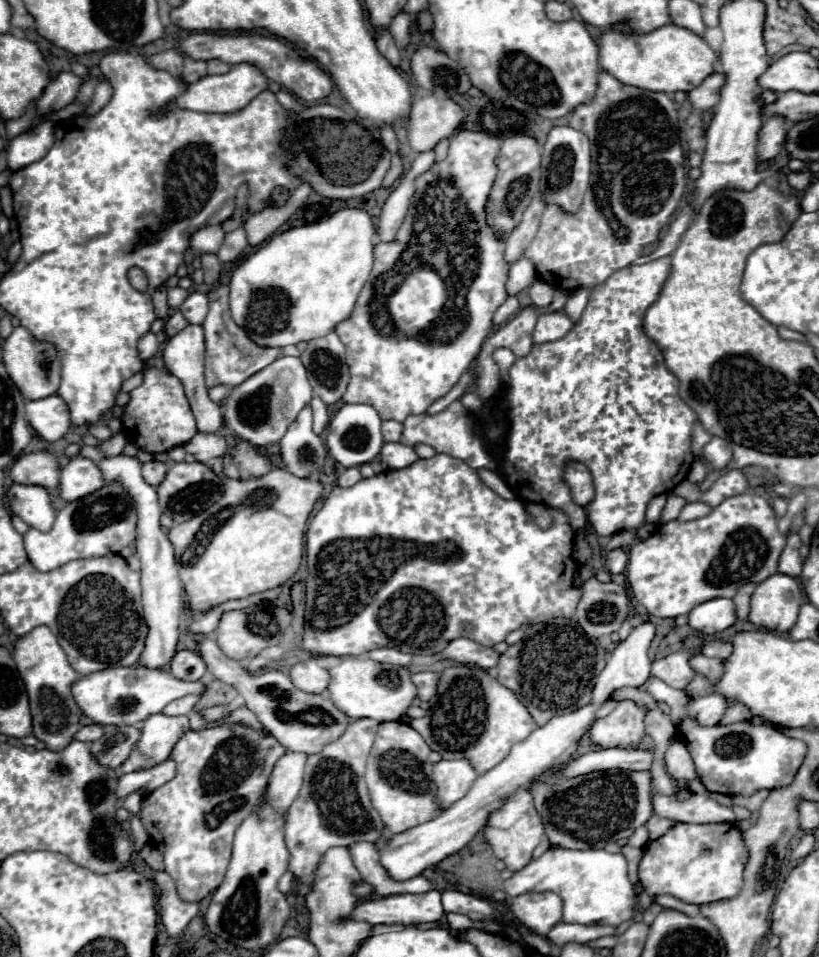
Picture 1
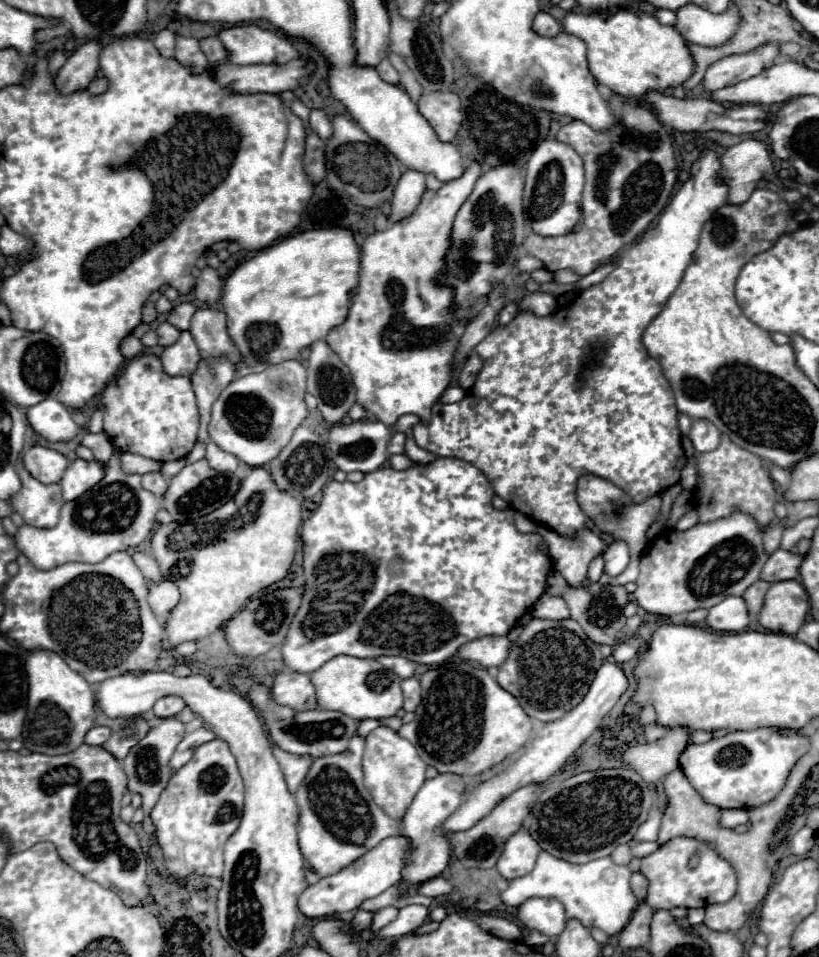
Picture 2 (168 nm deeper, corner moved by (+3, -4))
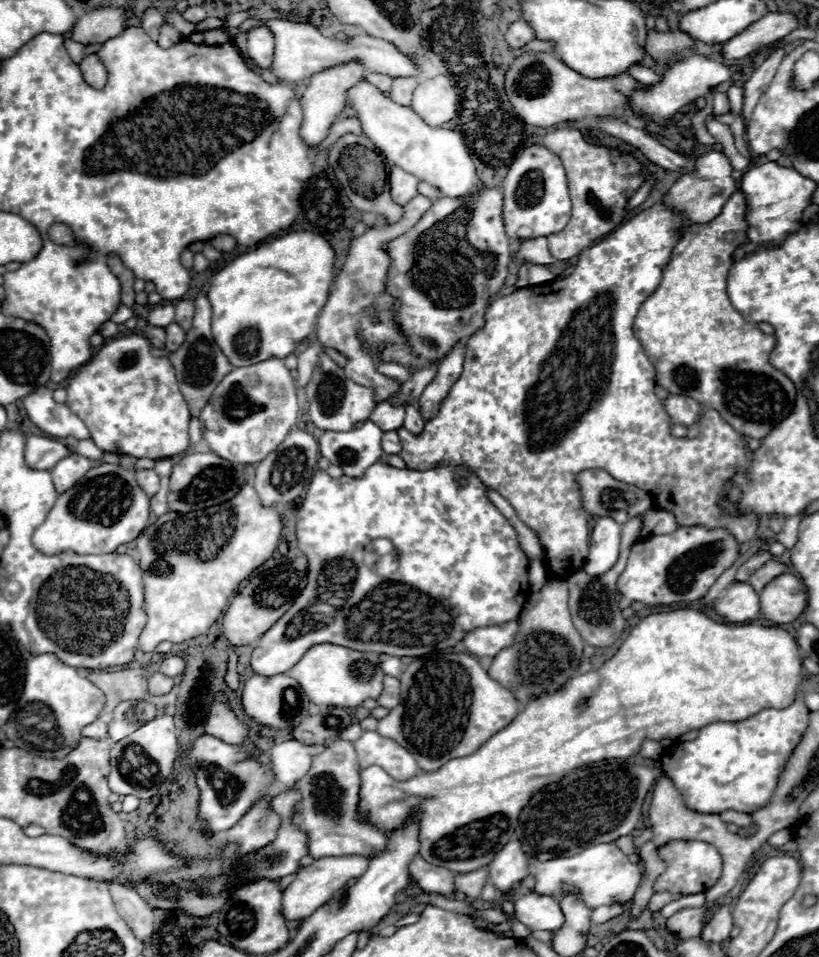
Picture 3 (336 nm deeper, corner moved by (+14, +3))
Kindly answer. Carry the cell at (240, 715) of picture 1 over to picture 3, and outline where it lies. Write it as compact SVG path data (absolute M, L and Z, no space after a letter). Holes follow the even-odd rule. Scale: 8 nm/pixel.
M294 739L272 745L268 755L270 755L272 771L276 775L276 783L282 789L290 789L300 777L304 777L312 757L322 749L324 747L316 747L316 745L300 745Z

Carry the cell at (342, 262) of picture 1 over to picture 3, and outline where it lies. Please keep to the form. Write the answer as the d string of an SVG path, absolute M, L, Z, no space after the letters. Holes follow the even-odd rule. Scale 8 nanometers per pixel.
M288 231L238 255L210 283L212 333L234 367L270 357L284 359L314 331L318 313L328 301L336 255L332 245L312 231Z

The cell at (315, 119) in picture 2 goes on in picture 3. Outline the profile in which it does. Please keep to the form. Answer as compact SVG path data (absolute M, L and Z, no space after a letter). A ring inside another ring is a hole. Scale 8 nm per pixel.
M348 61L348 63L342 63L342 65L328 67L328 69L316 73L316 75L310 79L310 85L306 87L304 95L300 97L300 103L302 103L302 109L304 109L304 123L302 123L302 127L300 127L300 137L304 139L306 145L316 147L316 145L328 135L330 125L334 123L334 119L340 115L340 111L342 111L344 105L346 105L346 91L348 91L352 85L356 85L362 77L364 77L364 67L362 67L362 63L358 63L358 61Z

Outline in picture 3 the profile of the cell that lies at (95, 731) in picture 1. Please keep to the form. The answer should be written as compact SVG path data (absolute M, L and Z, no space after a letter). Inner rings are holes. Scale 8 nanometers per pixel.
M96 719L94 723L90 723L88 727L82 729L82 735L84 735L84 737L92 737L92 739L106 739L106 737L108 737L106 731L108 731L108 725L106 725L104 721Z

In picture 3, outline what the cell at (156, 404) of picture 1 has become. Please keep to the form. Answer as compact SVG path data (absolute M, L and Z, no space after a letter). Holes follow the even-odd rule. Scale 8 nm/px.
M138 333L106 341L70 379L66 391L70 391L70 411L84 421L102 451L164 459L190 447L190 413L176 385L176 371L166 355L154 357L150 341Z

